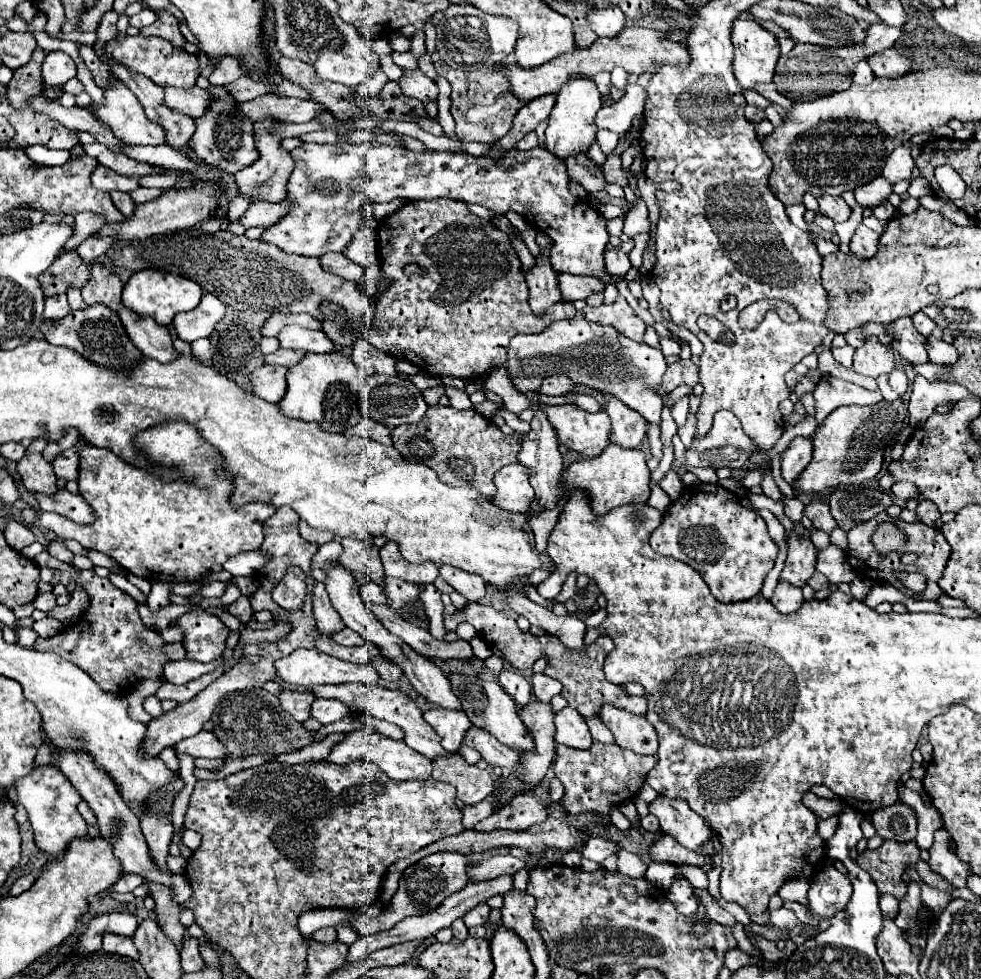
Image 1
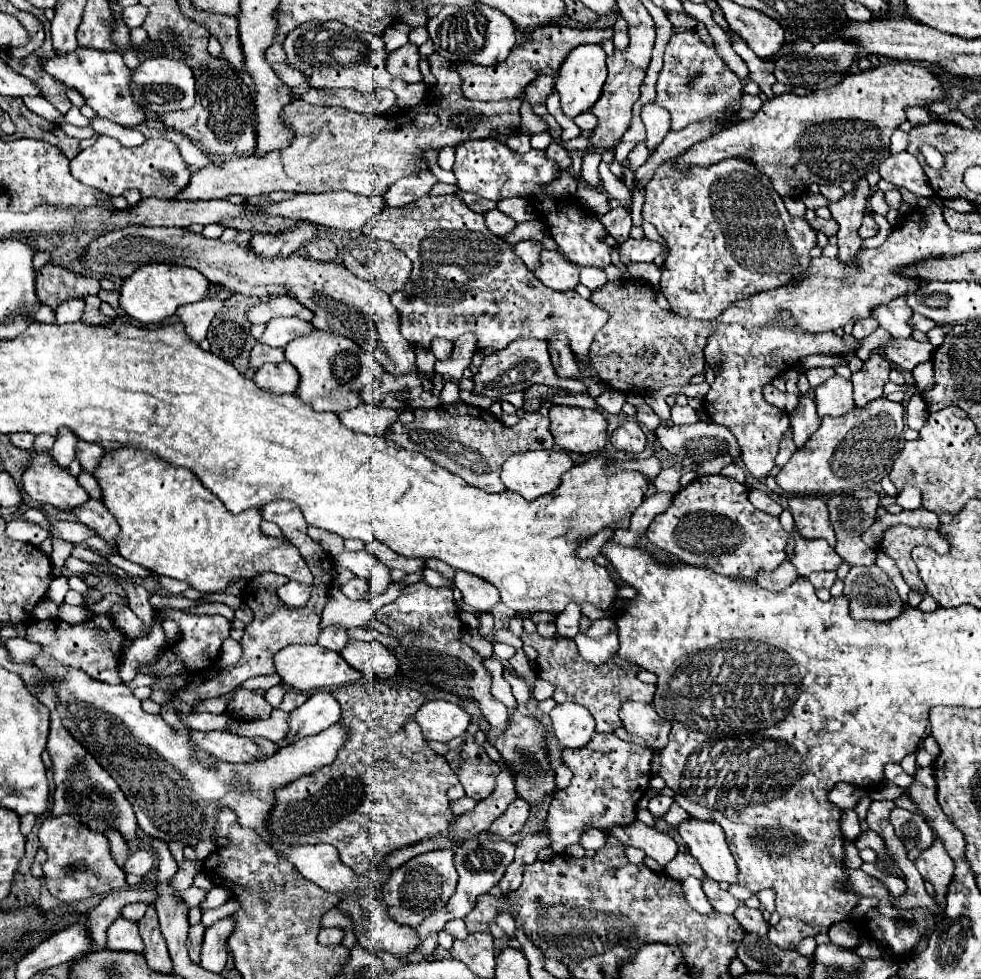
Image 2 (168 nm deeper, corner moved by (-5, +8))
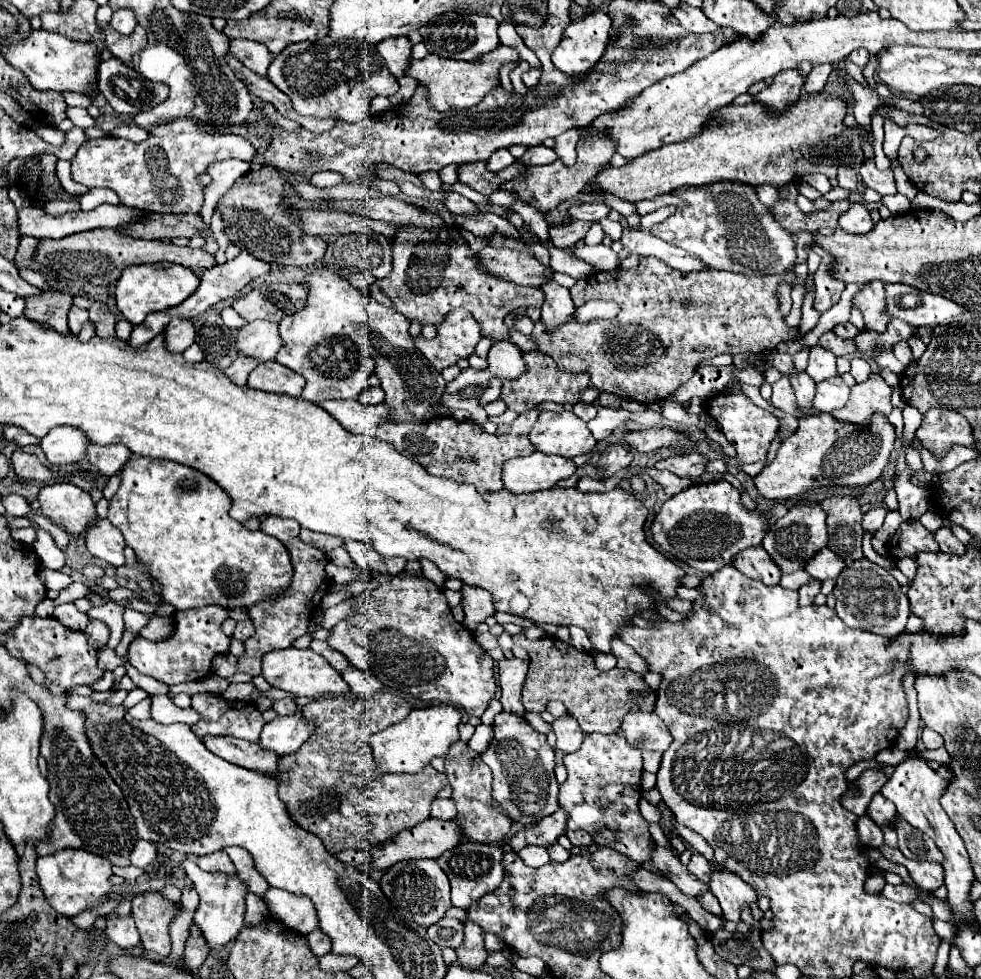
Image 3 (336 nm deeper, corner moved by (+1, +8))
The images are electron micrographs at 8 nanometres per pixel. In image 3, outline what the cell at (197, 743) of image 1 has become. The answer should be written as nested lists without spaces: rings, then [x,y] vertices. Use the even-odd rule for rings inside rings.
[[[203,737],[201,739],[211,753],[217,757],[245,767],[245,769],[255,769],[263,773],[271,773],[277,769],[277,755],[275,753],[265,753],[261,745],[251,743],[251,741],[241,741],[235,737]]]

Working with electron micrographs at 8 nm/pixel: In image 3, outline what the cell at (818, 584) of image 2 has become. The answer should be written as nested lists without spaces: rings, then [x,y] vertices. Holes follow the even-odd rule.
[[[811,579],[807,585],[803,585],[799,589],[799,603],[801,605],[811,605],[813,603],[813,597],[819,593],[819,589],[821,589],[821,581]]]

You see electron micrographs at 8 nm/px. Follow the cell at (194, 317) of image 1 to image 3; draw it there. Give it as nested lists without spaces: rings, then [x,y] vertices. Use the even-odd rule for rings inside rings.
[[[173,317],[171,323],[165,327],[165,341],[171,353],[183,353],[195,341],[195,329],[191,319],[187,317]]]

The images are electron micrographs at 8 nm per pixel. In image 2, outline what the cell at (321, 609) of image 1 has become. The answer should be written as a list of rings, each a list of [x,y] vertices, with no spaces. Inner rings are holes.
[[[329,627],[329,629],[323,629],[317,643],[325,649],[331,649],[335,653],[341,653],[343,647],[347,647],[347,631],[345,629],[335,629],[335,627]]]

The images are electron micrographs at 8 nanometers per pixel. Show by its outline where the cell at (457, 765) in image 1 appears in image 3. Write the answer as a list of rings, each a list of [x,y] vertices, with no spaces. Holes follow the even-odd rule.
[[[455,741],[445,757],[445,773],[449,779],[449,785],[453,789],[453,801],[457,805],[457,821],[465,833],[467,839],[479,841],[479,843],[501,843],[503,837],[509,833],[513,819],[505,817],[505,813],[497,813],[497,809],[489,809],[491,797],[491,781],[493,775],[489,773],[489,767],[481,761],[479,753],[469,749],[465,741]]]

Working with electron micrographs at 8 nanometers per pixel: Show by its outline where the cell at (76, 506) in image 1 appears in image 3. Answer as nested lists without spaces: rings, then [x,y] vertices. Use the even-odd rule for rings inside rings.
[[[95,519],[95,523],[85,533],[85,543],[87,543],[87,549],[91,551],[91,555],[95,555],[115,567],[125,565],[123,533],[109,519]]]

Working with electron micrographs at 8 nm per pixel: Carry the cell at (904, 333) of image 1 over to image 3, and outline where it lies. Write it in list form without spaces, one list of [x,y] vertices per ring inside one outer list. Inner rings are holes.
[[[871,281],[867,283],[855,297],[853,305],[863,313],[865,327],[877,329],[877,333],[885,331],[885,325],[893,319],[885,313],[885,283]]]

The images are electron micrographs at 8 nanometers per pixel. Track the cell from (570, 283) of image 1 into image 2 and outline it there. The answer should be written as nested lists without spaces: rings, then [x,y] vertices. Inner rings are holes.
[[[541,251],[539,255],[539,269],[535,271],[535,277],[555,289],[555,291],[569,291],[575,289],[579,283],[579,267],[575,263],[569,263],[561,253],[553,251]]]

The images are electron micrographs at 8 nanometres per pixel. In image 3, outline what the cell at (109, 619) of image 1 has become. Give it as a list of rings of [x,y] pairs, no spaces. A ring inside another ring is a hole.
[[[23,617],[19,627],[9,633],[5,647],[11,657],[39,667],[45,675],[45,685],[53,695],[67,695],[75,685],[93,685],[103,679],[103,669],[97,667],[97,649],[89,645],[85,633],[71,631],[53,617]]]

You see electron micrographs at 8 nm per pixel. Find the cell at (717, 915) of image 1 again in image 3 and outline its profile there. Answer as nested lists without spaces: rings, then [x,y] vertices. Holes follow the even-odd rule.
[[[693,853],[693,855],[691,855],[691,863],[687,865],[687,869],[689,869],[699,881],[709,883],[709,863],[707,863],[707,859],[705,859],[703,855]]]

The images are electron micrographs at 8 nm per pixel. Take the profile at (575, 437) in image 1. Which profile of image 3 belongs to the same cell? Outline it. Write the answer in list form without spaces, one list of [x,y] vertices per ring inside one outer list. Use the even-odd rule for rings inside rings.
[[[573,411],[541,413],[529,433],[529,439],[533,441],[537,451],[569,459],[585,455],[597,445],[595,437],[587,429],[587,423],[581,421]]]

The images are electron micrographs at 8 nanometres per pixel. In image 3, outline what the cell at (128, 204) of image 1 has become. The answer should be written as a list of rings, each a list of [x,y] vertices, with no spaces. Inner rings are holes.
[[[58,160],[56,164],[56,174],[60,181],[61,186],[68,192],[73,195],[85,194],[90,189],[75,183],[71,178],[70,172],[70,161],[67,160]]]

